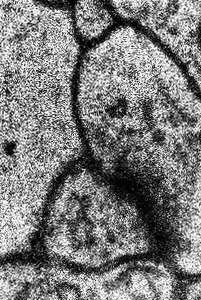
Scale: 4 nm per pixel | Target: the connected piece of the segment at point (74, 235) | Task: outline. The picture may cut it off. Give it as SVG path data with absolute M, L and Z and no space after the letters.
M73 166L68 169L52 192L48 203L48 212L44 216L42 229L42 244L44 240L43 255L47 259L65 264L71 268L82 270L102 270L106 266L114 266L118 262L136 260L140 256L149 255L152 249L152 236L148 233L148 224L140 213L140 208L128 196L123 196L107 175L101 174L95 167L80 168Z

